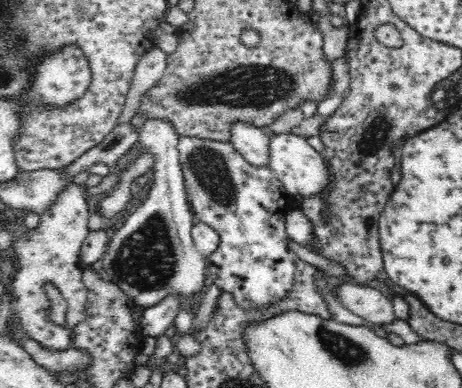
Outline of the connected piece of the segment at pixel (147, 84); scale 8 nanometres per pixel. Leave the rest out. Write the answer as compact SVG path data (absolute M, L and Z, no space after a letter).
M154 45L150 50L146 50L143 56L140 57L131 82L131 88L126 97L124 108L118 116L118 120L116 120L116 125L130 123L130 120L132 120L138 110L138 104L140 104L144 92L150 90L150 88L162 78L168 66L167 56L168 54Z

